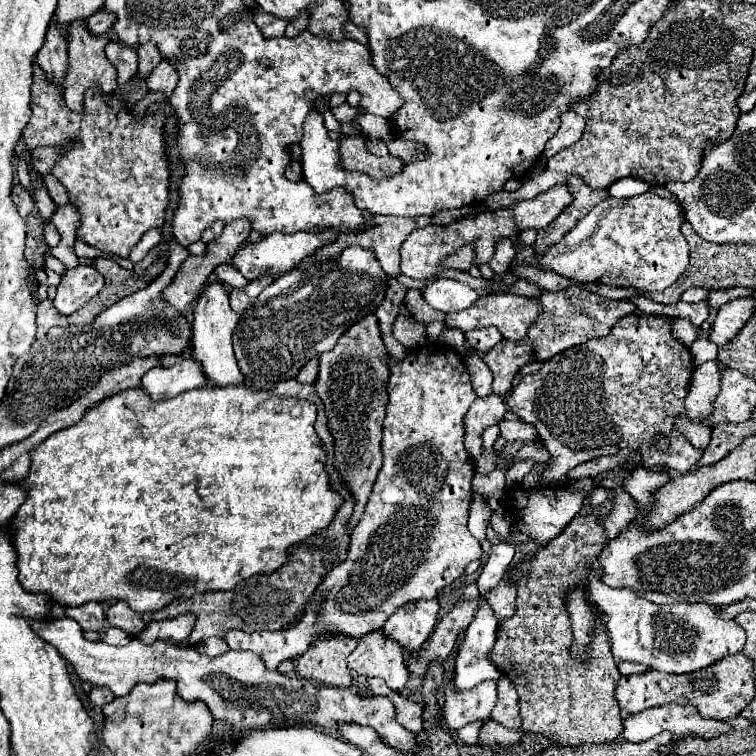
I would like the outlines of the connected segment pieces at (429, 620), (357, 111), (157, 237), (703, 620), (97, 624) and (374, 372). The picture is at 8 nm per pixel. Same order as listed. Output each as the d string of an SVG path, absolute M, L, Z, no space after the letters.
M438 598L428 602L414 602L402 606L382 626L382 634L396 642L402 650L418 650L420 644L430 636L438 616Z
M342 104L338 108L332 108L332 114L340 120L340 122L348 122L348 120L354 120L356 116L364 114L362 108L352 108L350 104Z
M150 230L142 236L142 240L132 248L132 254L130 254L130 262L136 264L140 262L154 246L158 246L158 242L162 240L162 232L160 230Z
M588 572L588 596L608 616L606 630L610 634L612 654L616 660L650 664L650 668L666 674L690 674L718 660L744 650L746 634L734 620L718 616L714 606L706 604L674 604L656 606L642 600L638 592L614 590L600 582L596 572Z
M88 602L88 604L76 606L76 608L66 606L66 616L76 620L82 630L100 632L102 624L104 624L104 612L102 612L102 606L98 602Z
M366 316L350 326L330 352L320 356L320 374L314 384L328 416L328 428L336 440L336 470L354 492L356 506L350 520L350 530L360 522L364 506L372 492L374 480L382 466L382 422L386 416L388 366L384 362L386 346L380 338L376 316Z

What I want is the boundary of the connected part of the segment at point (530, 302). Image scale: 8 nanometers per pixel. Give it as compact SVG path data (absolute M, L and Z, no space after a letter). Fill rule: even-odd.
M518 294L482 296L470 308L466 308L462 312L446 314L446 328L458 328L458 330L466 332L466 330L472 330L472 328L496 326L506 340L522 340L526 336L528 328L538 320L540 314L542 314L542 304L534 298L526 298L526 296L518 296Z

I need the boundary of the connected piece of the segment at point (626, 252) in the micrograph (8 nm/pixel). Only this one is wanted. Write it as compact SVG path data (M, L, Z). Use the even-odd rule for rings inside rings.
M650 190L628 200L608 196L542 256L536 254L534 246L524 244L522 250L516 244L516 256L508 270L500 276L492 276L492 280L498 280L496 294L500 294L502 288L510 288L518 280L514 276L514 266L520 264L556 272L578 282L598 282L622 288L632 286L646 292L664 290L676 282L688 266L688 244L680 232L680 214L682 206L678 202L666 200Z

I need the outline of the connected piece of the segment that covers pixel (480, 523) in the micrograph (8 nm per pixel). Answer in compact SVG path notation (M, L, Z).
M474 494L472 498L472 506L469 508L468 528L476 540L484 540L486 538L486 524L490 520L490 510L486 508L486 504L480 500L478 494Z

